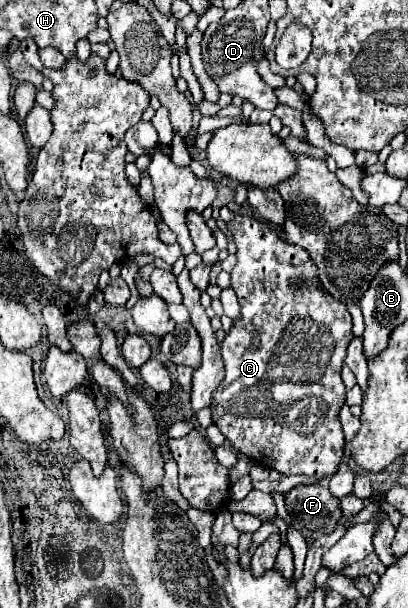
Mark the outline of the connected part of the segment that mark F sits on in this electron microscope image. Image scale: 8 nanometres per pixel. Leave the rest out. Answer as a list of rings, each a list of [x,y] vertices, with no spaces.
[[[322,483],[292,489],[286,495],[286,509],[292,517],[292,525],[312,541],[330,535],[342,517],[340,501]]]

